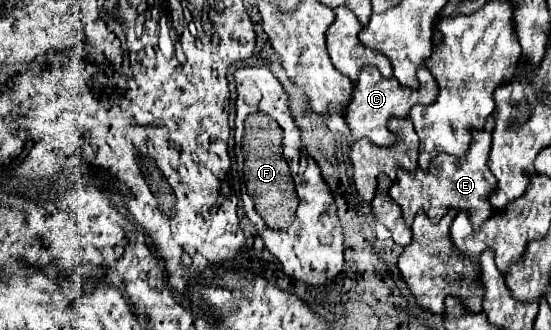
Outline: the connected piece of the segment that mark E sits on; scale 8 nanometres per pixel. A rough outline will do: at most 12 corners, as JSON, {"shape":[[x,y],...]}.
{"shape":[[489,117],[463,159],[437,155],[427,171],[397,171],[389,195],[407,225],[467,209],[475,229],[491,217],[495,175]]}

